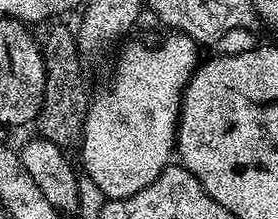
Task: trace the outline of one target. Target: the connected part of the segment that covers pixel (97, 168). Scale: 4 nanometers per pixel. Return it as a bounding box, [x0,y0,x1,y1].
[81,33,201,199]

